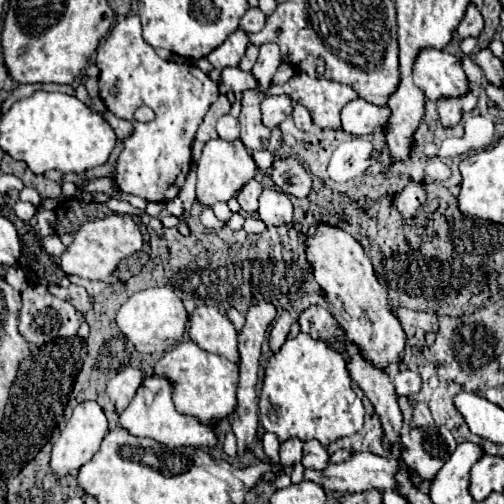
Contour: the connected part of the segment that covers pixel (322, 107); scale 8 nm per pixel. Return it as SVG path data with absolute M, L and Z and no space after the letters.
M294 72L294 76L278 86L270 84L268 90L264 90L264 98L268 96L290 96L294 102L304 104L316 126L320 128L332 128L338 130L340 124L340 110L350 102L356 100L358 94L350 86L336 84L330 80L320 80L320 78L310 78L304 72Z

